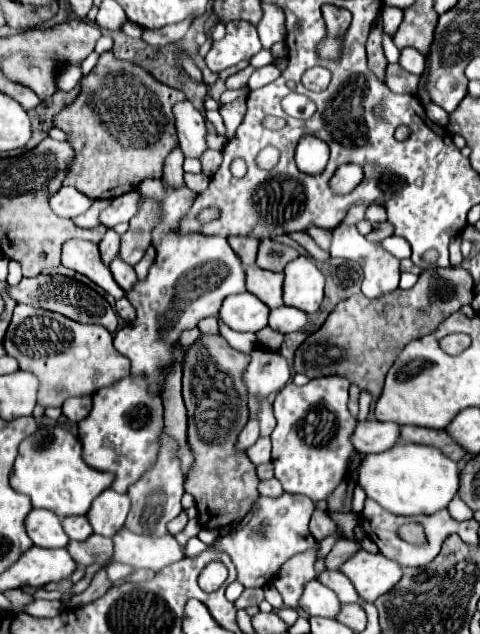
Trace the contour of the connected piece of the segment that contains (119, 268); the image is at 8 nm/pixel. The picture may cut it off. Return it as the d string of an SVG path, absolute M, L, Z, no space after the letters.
M120 254L112 260L112 264L110 264L110 270L112 270L112 276L114 276L114 280L128 292L128 288L132 288L132 284L136 282L136 272L134 272L134 266L130 266L130 264L126 264L122 258L120 258Z

